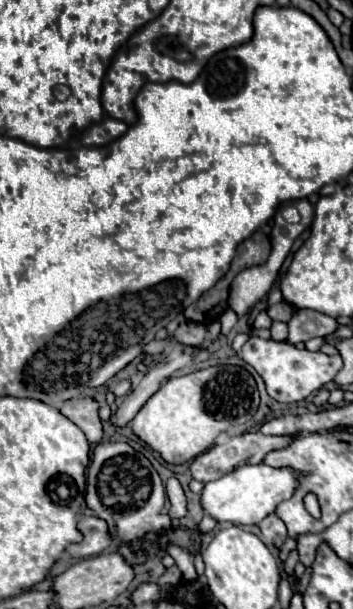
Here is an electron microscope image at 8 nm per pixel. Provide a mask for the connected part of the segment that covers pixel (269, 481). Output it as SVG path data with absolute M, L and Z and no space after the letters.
M255 464L255 466L239 466L239 470L233 470L231 474L225 474L223 478L215 482L207 482L203 486L203 492L199 496L199 504L205 514L209 514L219 524L231 522L241 526L253 526L259 524L265 516L275 512L275 506L295 492L299 474L291 468L275 470L267 464Z

